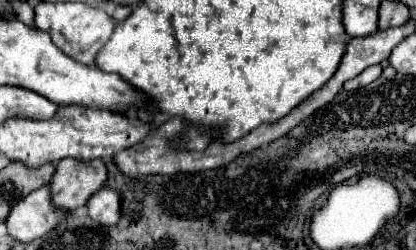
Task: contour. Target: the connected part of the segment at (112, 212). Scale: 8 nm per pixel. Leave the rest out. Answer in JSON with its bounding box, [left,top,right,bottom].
[87,187,119,225]

